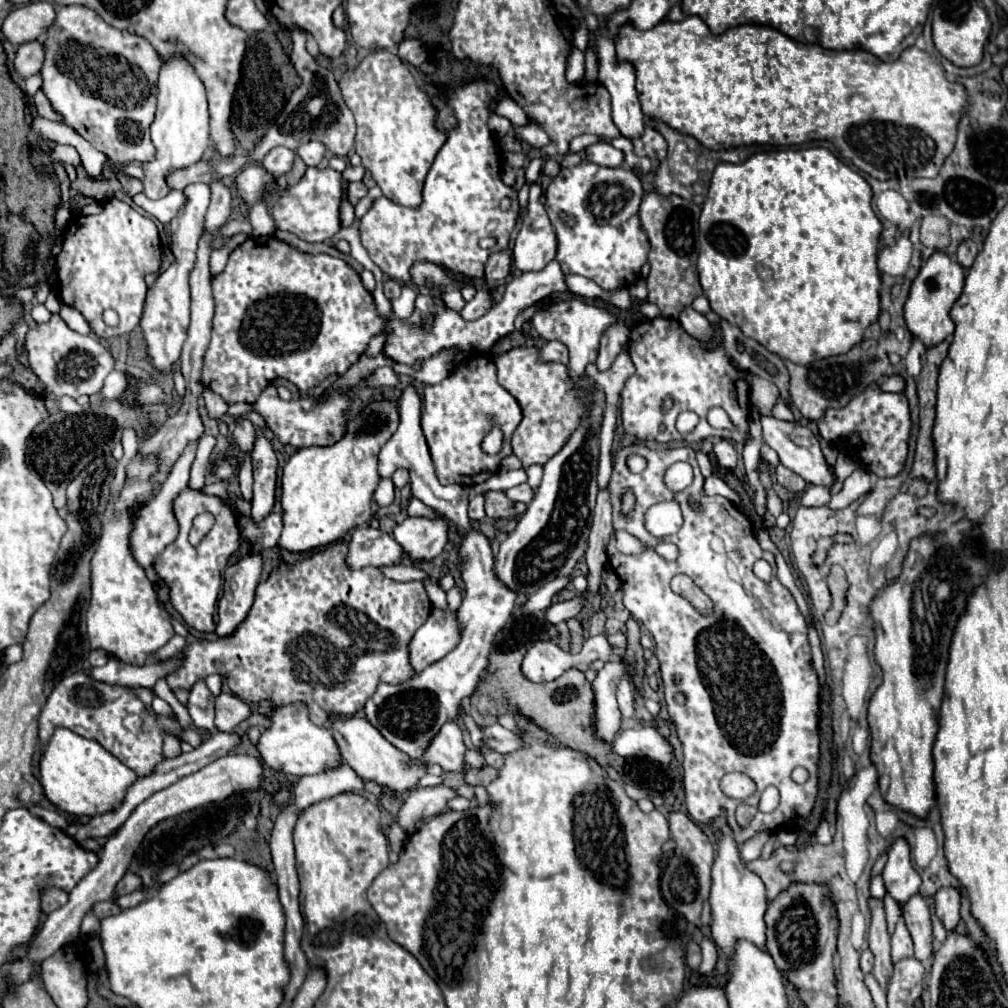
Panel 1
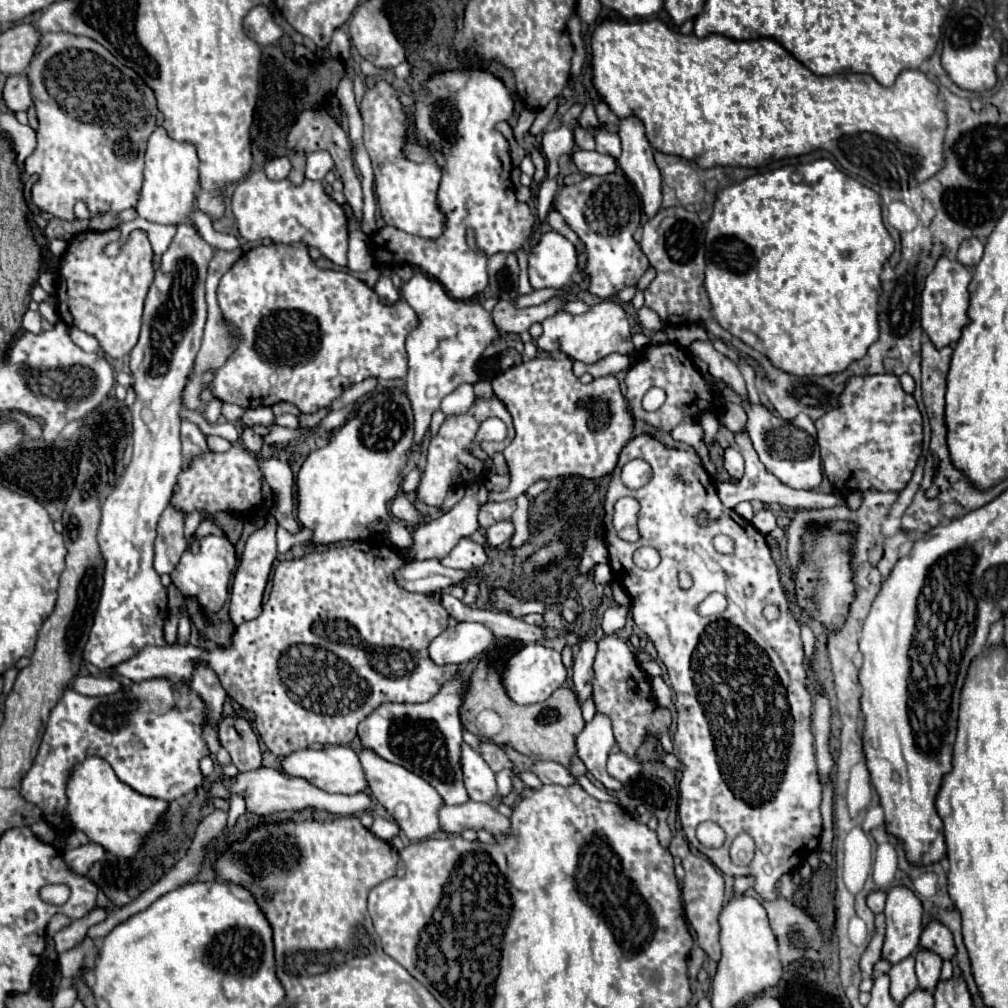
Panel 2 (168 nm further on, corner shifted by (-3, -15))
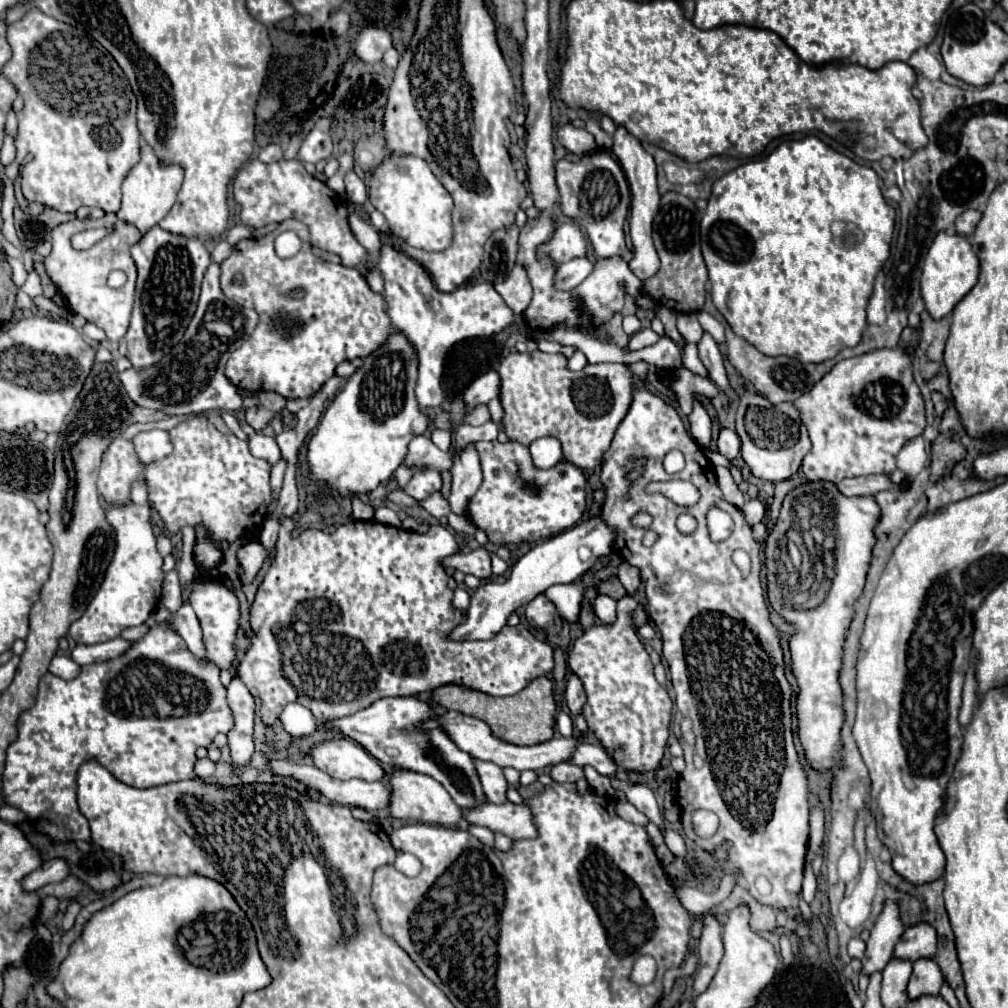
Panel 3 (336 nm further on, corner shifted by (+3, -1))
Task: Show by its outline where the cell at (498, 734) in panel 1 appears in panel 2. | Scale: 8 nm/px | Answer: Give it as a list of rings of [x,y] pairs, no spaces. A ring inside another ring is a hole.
[[[536,761],[534,763],[534,773],[542,779],[542,783],[546,785],[562,785],[562,787],[568,787],[568,785],[574,785],[578,783],[574,775],[570,775],[570,771],[560,765],[560,763],[554,763],[554,761]]]

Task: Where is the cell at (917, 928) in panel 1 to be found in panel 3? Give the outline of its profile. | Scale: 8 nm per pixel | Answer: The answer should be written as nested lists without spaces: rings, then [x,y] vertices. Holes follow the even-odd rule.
[[[922,957],[922,959],[916,959],[912,965],[914,965],[914,971],[908,983],[908,997],[916,999],[920,995],[938,995],[944,983],[944,977],[936,961]]]

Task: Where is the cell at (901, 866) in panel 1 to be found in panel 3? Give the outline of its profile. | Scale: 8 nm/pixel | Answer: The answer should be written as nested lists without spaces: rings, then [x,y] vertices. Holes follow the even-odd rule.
[[[884,901],[884,909],[874,923],[868,939],[868,949],[862,959],[862,973],[870,975],[874,971],[882,971],[886,963],[894,957],[894,945],[900,941],[904,933],[904,923],[900,915],[900,907],[896,901]]]

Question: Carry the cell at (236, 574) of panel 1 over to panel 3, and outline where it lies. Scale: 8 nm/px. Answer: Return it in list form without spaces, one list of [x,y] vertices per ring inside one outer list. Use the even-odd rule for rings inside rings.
[[[250,541],[238,549],[236,557],[238,557],[238,565],[242,569],[242,573],[238,577],[240,585],[248,585],[254,581],[254,577],[260,571],[266,555],[268,555],[268,551],[260,541]]]

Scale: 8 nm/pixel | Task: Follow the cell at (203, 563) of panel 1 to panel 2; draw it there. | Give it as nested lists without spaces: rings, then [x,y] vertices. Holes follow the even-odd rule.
[[[208,535],[200,541],[200,553],[192,555],[190,551],[186,551],[170,577],[172,577],[172,583],[188,599],[194,599],[202,605],[204,613],[216,613],[228,599],[228,583],[234,567],[236,567],[236,553],[232,543],[226,537]]]

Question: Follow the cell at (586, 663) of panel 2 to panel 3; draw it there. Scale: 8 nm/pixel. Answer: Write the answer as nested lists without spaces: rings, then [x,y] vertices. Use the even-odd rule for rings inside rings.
[[[572,673],[572,675],[568,677],[568,681],[566,681],[566,705],[568,705],[570,713],[572,713],[572,717],[582,711],[584,701],[586,701],[586,693],[584,693],[582,681],[580,681],[580,677],[576,677],[576,675]]]

